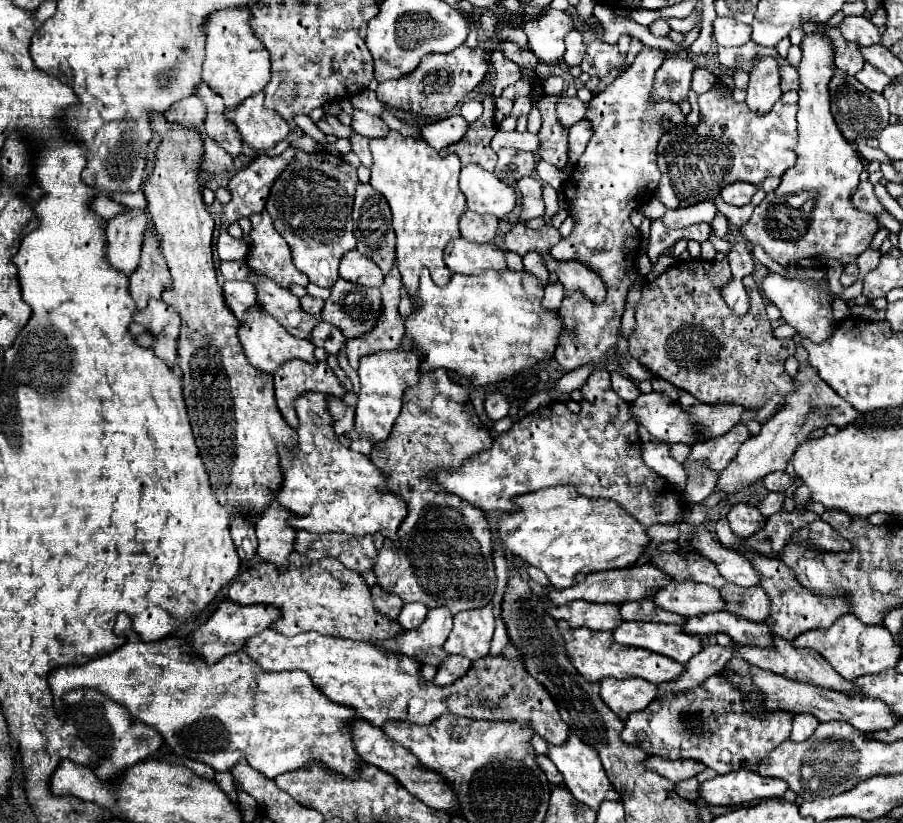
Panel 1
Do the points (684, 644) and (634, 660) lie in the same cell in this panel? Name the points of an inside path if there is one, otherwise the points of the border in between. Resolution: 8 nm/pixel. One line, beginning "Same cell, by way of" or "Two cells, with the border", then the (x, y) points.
Two cells, with the border (612, 632), (613, 642), (619, 643), (621, 646), (653, 651), (683, 664)

